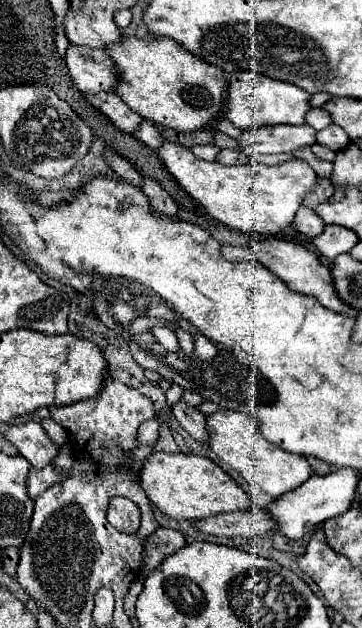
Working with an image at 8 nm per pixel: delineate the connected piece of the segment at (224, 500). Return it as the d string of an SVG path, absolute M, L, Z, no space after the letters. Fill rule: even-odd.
M153 453L141 471L141 487L149 501L173 519L207 519L217 513L249 511L251 497L219 465L207 457L185 453Z

